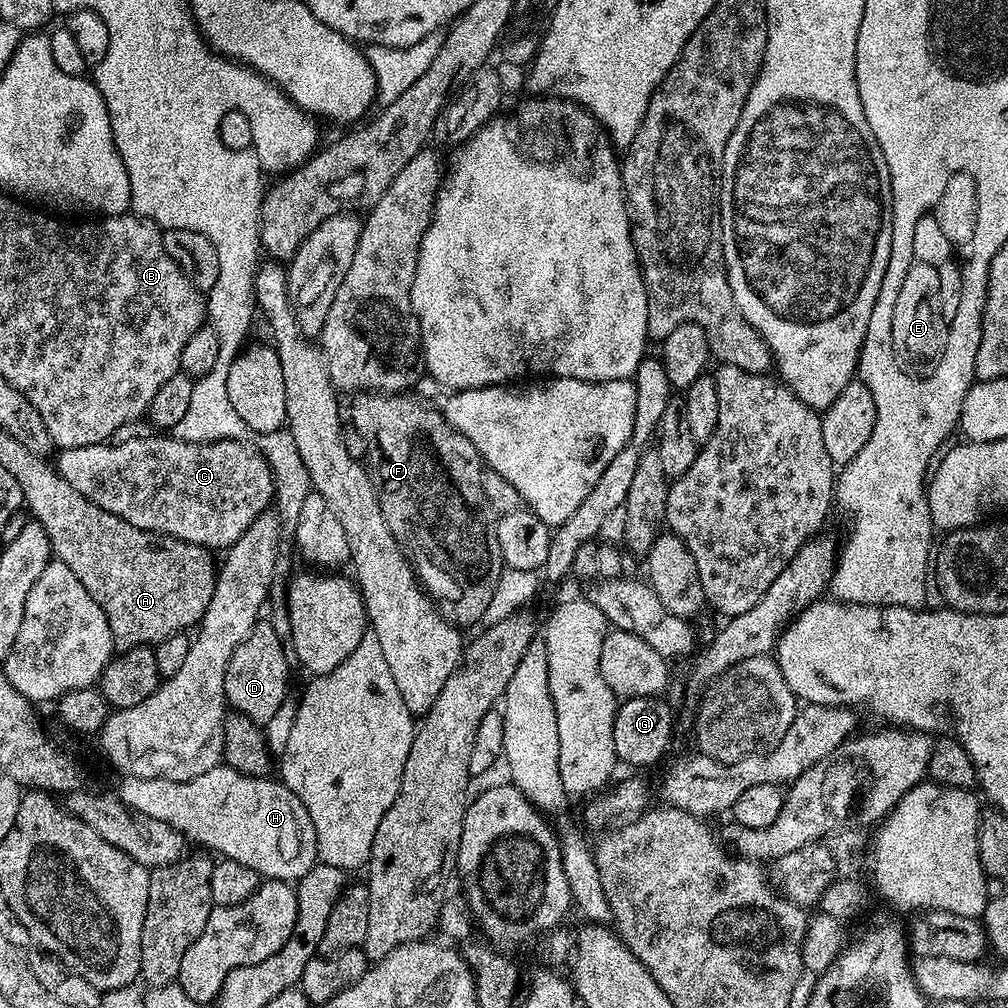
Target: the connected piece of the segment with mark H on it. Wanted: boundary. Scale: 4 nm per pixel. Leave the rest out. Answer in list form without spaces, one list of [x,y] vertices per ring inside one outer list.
[[[227,764],[216,765],[205,774],[182,782],[158,778],[139,780],[136,776],[124,776],[121,779],[118,799],[150,818],[158,818],[158,822],[174,826],[184,835],[185,841],[194,841],[210,848],[208,850],[213,853],[218,852],[217,855],[227,860],[241,862],[262,878],[295,882],[317,863],[317,835],[301,799],[283,781],[270,779],[268,776],[248,776]]]

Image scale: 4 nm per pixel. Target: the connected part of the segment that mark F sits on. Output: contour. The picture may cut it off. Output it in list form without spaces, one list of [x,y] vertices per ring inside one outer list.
[[[362,392],[353,400],[356,401],[352,404],[350,424],[366,438],[366,467],[370,482],[376,487],[378,506],[382,506],[382,518],[386,518],[394,538],[402,542],[424,591],[432,597],[441,614],[457,626],[479,625],[505,567],[498,550],[498,516],[492,511],[482,484],[486,465],[474,442],[454,430],[444,420],[439,407],[415,395]]]

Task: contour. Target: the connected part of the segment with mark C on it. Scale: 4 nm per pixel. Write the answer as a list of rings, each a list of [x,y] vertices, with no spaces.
[[[153,434],[144,438],[134,438],[130,442],[122,442],[121,445],[105,442],[95,444],[94,446],[59,449],[55,453],[55,456],[57,456],[56,462],[54,460],[54,468],[59,472],[63,480],[68,482],[70,486],[74,486],[74,490],[78,490],[78,494],[90,498],[90,502],[94,502],[94,506],[102,506],[102,510],[110,510],[110,514],[114,514],[118,518],[130,522],[130,526],[138,526],[147,532],[161,532],[164,536],[173,536],[191,544],[202,545],[209,550],[217,550],[216,548],[227,550],[246,532],[254,518],[267,511],[267,508],[273,503],[275,497],[275,477],[268,465],[268,461],[260,455],[259,451],[252,449],[251,452],[248,447],[250,446],[238,440],[219,440],[216,443],[194,443],[176,440],[171,434]]]

